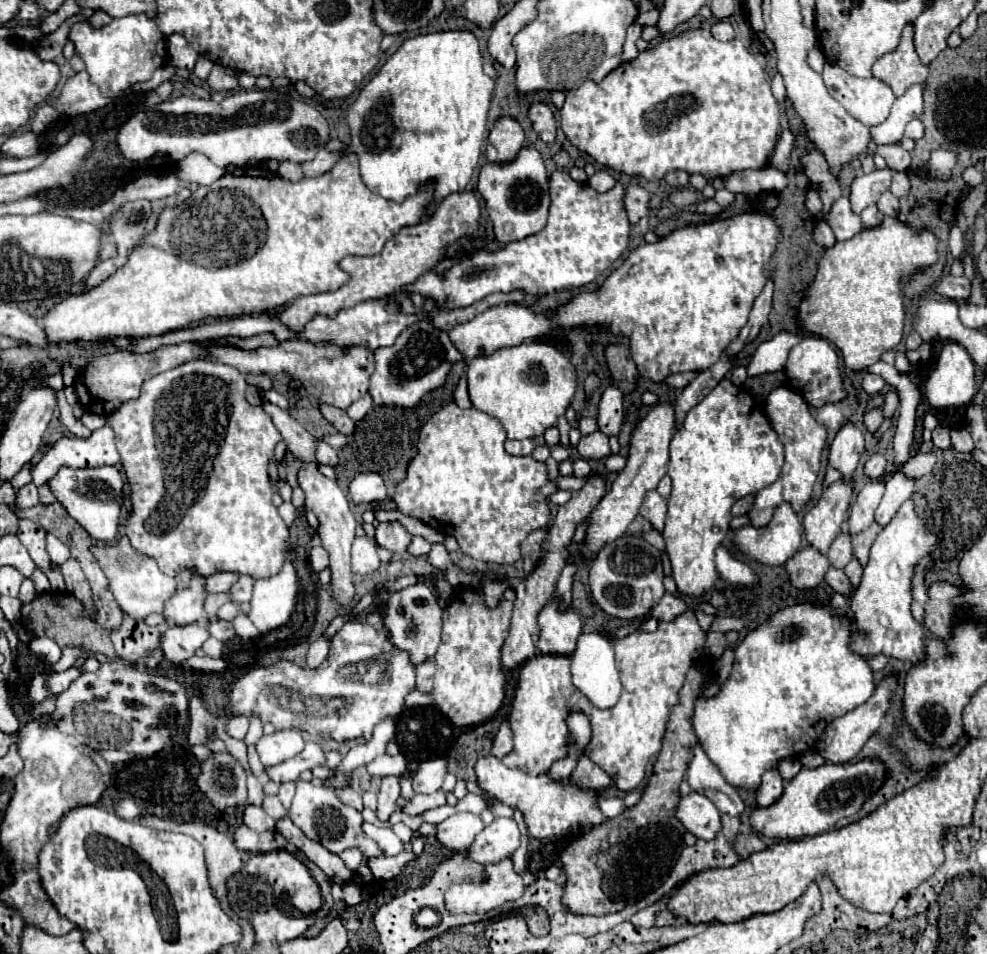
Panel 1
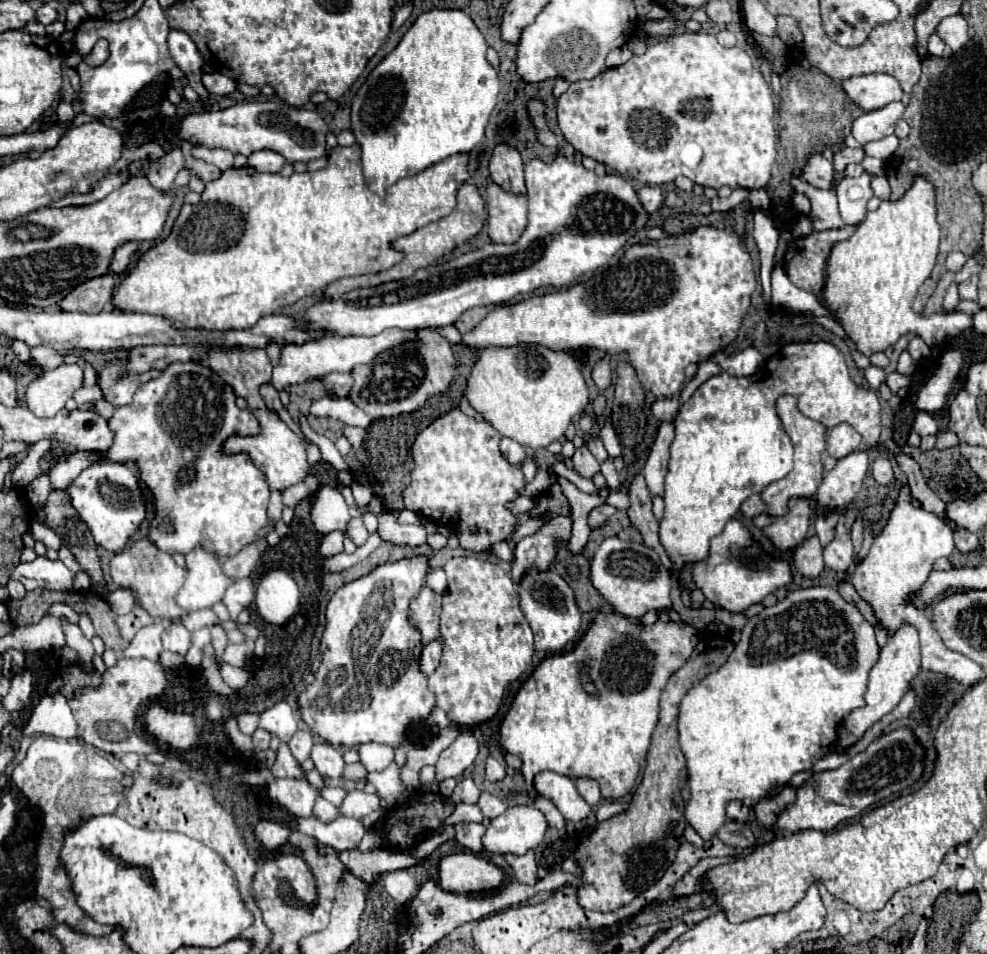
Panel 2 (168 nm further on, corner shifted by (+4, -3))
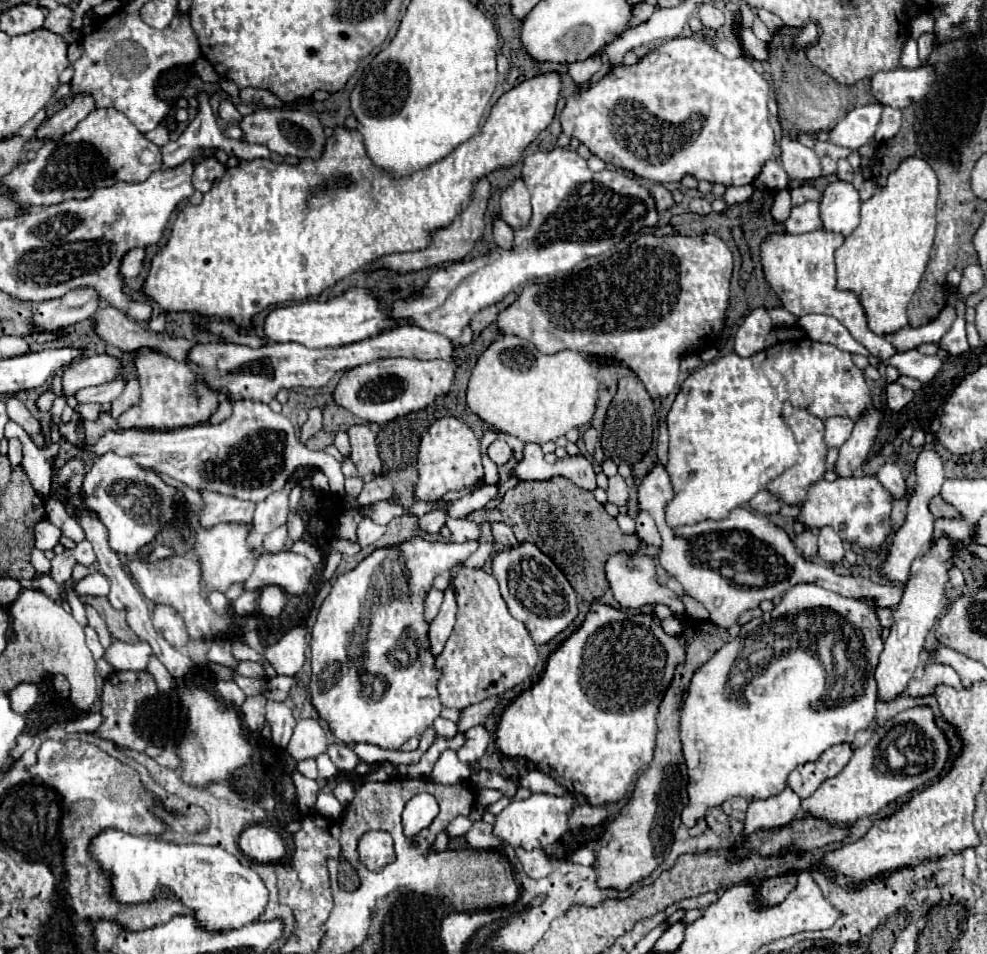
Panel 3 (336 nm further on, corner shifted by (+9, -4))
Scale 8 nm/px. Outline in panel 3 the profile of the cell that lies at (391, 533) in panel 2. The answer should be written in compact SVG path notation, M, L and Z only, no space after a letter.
M435 507L433 511L429 511L427 515L421 517L419 525L421 525L421 529L425 529L427 533L439 533L441 527L447 523L447 519L449 519L447 509L445 509L445 507Z

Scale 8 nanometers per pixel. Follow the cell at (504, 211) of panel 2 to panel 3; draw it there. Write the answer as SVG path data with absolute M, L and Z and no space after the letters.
M497 219L497 221L495 221L493 237L495 237L495 243L497 243L501 249L511 249L511 247L513 247L513 229L511 229L503 219Z

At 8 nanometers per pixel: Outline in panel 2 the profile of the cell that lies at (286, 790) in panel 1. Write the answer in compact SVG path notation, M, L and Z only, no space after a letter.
M290 814L290 816L294 818L296 828L302 834L314 836L318 842L324 842L324 846L332 846L338 852L354 850L366 832L366 828L362 826L360 820L350 818L350 816L342 816L342 814L336 816L336 820L332 820L330 824L324 824L316 818L300 818L294 814Z

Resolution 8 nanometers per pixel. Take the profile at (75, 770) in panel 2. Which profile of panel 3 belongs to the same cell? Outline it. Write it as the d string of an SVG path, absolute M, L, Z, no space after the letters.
M69 739L67 741L45 741L39 749L37 765L27 771L45 781L45 785L59 791L63 797L63 819L61 819L61 835L65 839L65 871L67 871L67 893L71 897L71 905L81 919L117 919L129 931L143 931L147 927L163 925L173 915L193 915L189 907L183 907L175 895L167 895L167 891L159 891L159 899L151 899L151 903L119 903L111 895L109 873L95 863L89 855L89 845L99 831L119 829L131 835L147 835L157 837L167 831L167 823L155 813L155 809L167 809L159 797L147 791L141 783L141 777L135 769L125 765L123 761L111 757L103 749L93 743Z

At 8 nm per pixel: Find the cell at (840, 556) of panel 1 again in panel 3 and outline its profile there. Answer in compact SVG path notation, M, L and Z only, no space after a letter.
M823 527L819 533L819 557L831 565L841 563L845 553L845 543L831 527Z

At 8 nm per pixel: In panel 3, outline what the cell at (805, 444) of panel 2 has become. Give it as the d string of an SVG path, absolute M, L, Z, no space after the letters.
M785 403L783 419L791 427L791 431L795 433L795 439L797 439L797 445L799 445L799 459L791 469L787 469L777 479L773 479L767 485L767 489L771 493L775 493L781 501L785 501L789 505L797 505L797 503L803 503L803 499L807 497L807 487L811 483L819 481L823 477L823 473L825 473L825 459L827 459L827 445L825 445L825 439L823 439L825 423L819 417L811 415L809 411L791 407L791 403Z

